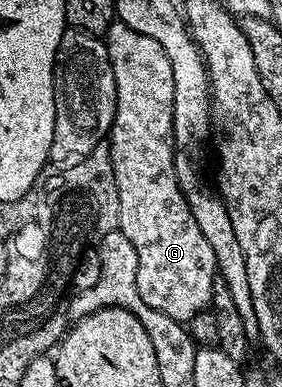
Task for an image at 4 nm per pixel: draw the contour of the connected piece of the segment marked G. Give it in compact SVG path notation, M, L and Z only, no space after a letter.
M114 22L108 28L106 43L116 87L116 113L106 143L108 156L114 166L114 182L118 186L118 230L130 238L134 251L138 253L138 294L142 294L142 302L146 302L146 306L154 306L154 310L166 314L172 320L187 322L211 305L218 275L214 252L199 230L175 174L177 148L172 130L174 75L170 58L153 38L119 22Z

